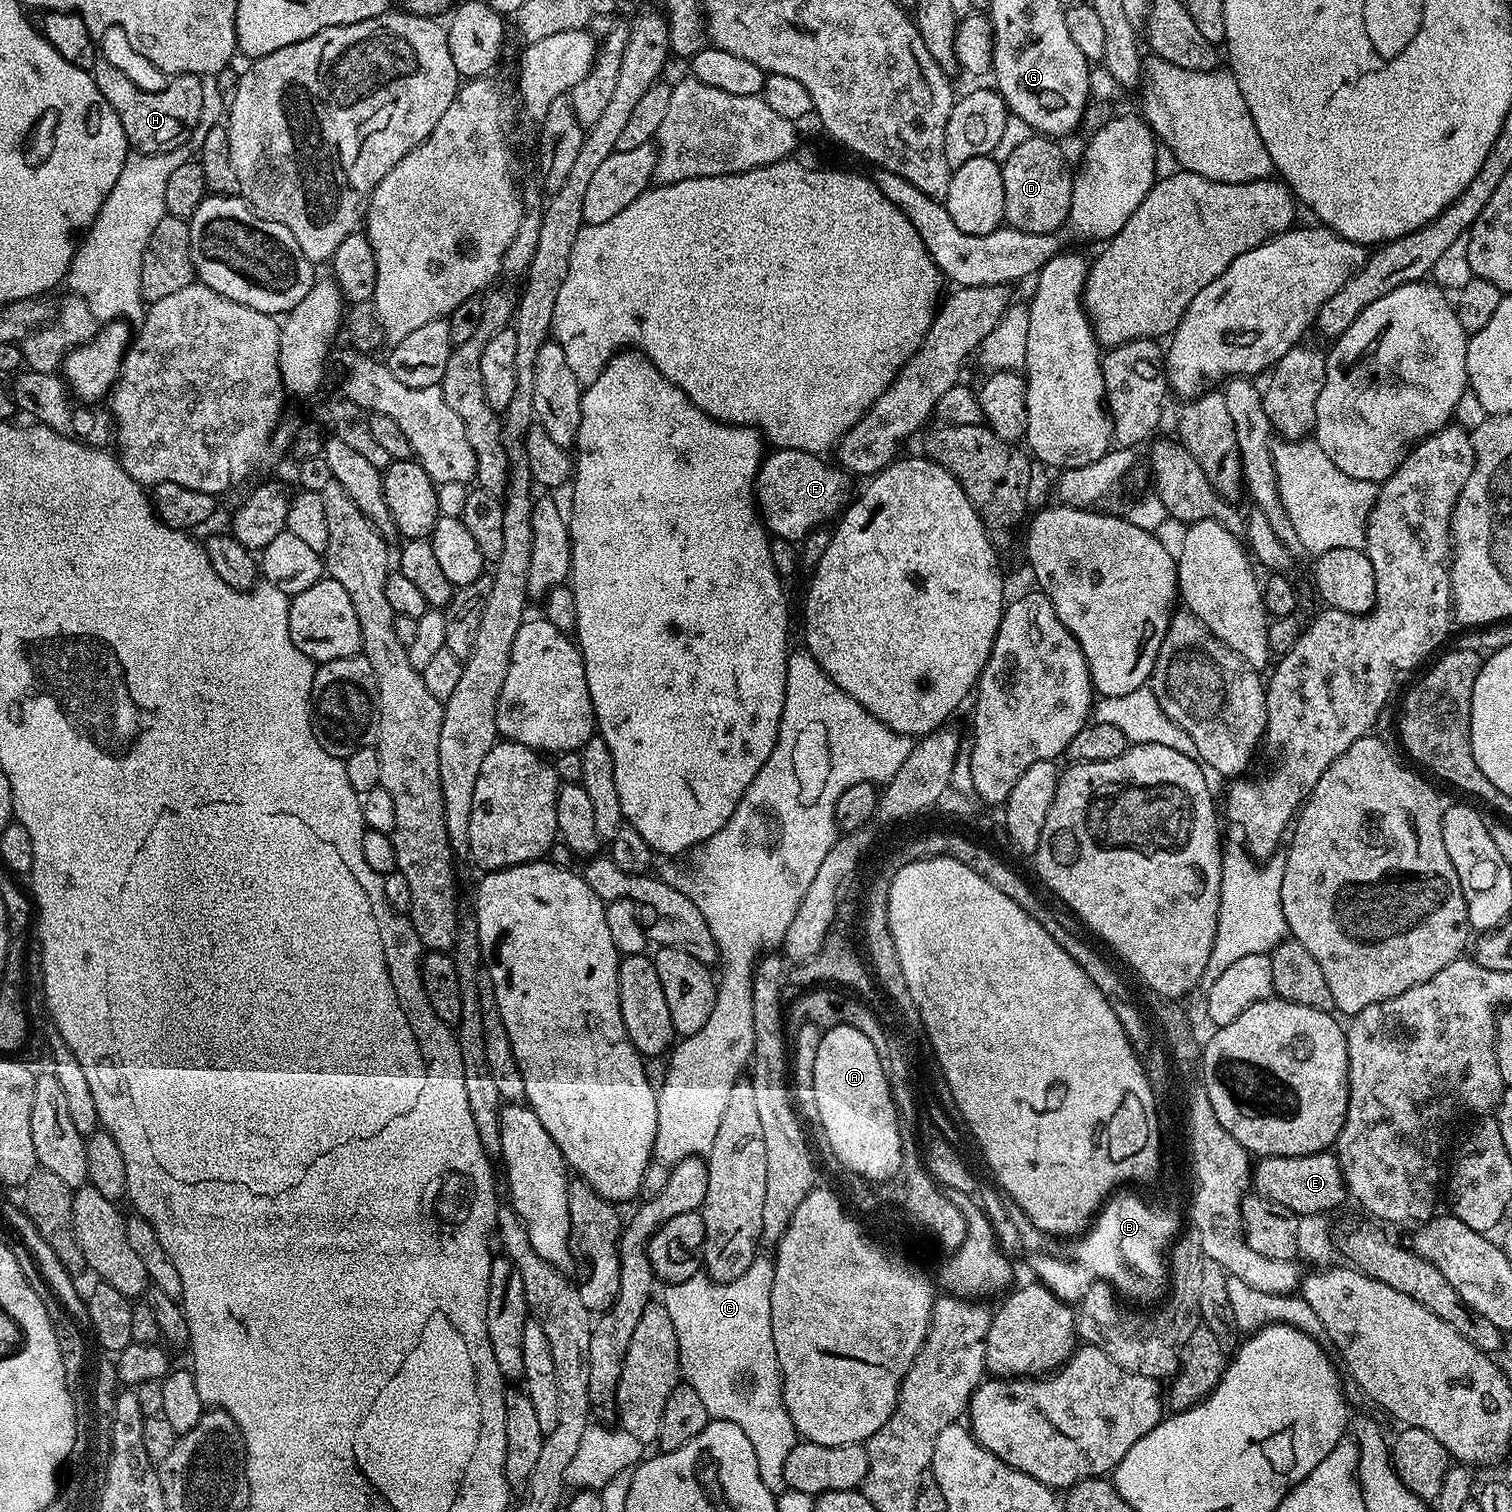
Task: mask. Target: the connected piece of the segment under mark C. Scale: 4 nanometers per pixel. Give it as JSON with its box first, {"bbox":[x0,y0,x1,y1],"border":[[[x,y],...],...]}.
{"bbox":[662,1254,798,1498],"border":[[[760,1254],[738,1278],[721,1284],[713,1283],[712,1288],[705,1290],[704,1296],[668,1296],[663,1297],[662,1303],[670,1314],[670,1322],[674,1322],[674,1334],[678,1334],[681,1377],[694,1386],[694,1391],[702,1398],[712,1420],[734,1422],[734,1426],[739,1426],[742,1434],[750,1438],[750,1446],[754,1446],[754,1458],[758,1458],[758,1474],[762,1474],[766,1490],[779,1498],[787,1489],[783,1463],[798,1443],[798,1433],[784,1405],[780,1363],[774,1350],[770,1294],[774,1286],[775,1269],[775,1263]]]}

